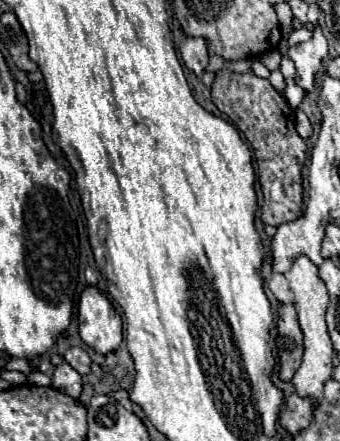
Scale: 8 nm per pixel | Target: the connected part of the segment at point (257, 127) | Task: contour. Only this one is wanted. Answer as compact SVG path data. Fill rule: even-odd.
M225 68L215 72L215 80L213 80L213 86L211 86L211 100L237 126L237 130L243 132L245 140L253 148L253 156L255 156L255 164L257 164L257 180L259 180L261 190L263 190L261 220L265 224L279 226L279 224L301 218L303 216L303 210L301 210L301 204L303 204L301 170L303 170L303 164L305 164L305 158L307 158L307 146L305 146L303 138L297 136L295 116L291 116L291 108L289 108L287 100L269 84L269 80L257 78L249 72L239 74L239 72L225 70Z

